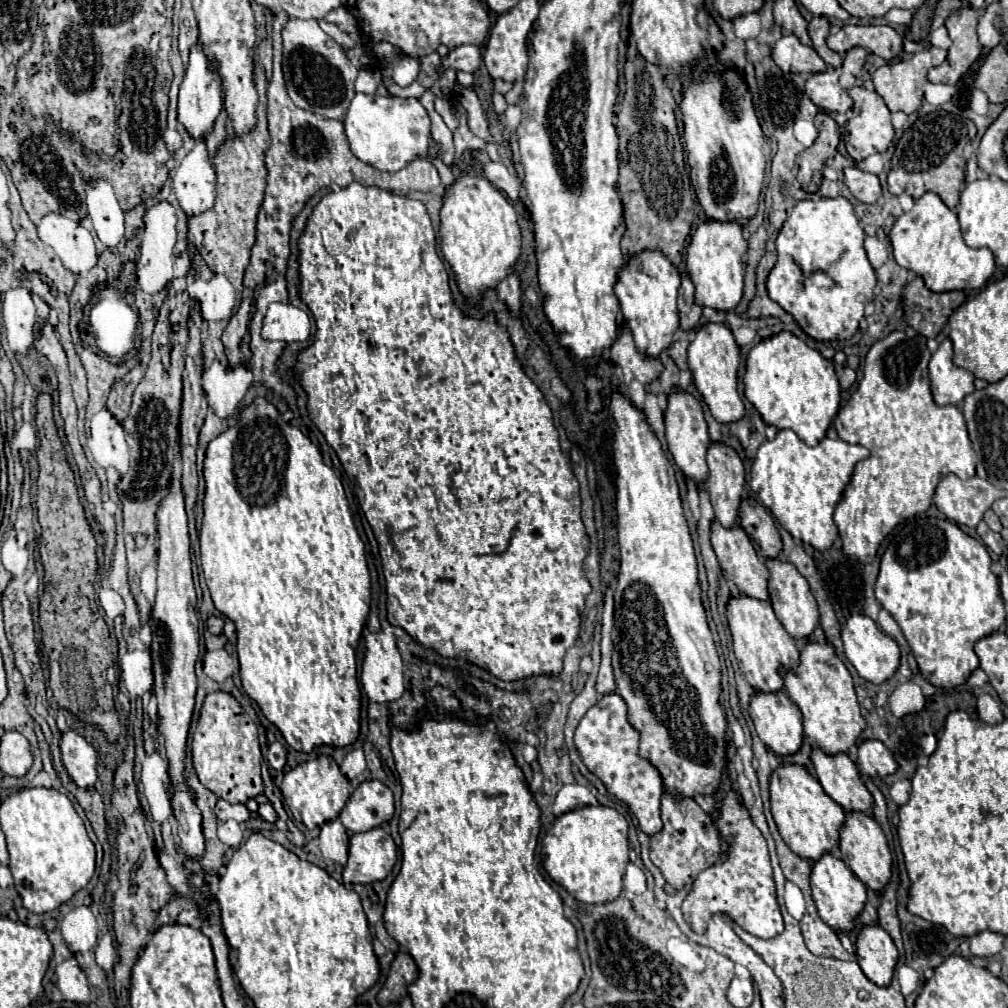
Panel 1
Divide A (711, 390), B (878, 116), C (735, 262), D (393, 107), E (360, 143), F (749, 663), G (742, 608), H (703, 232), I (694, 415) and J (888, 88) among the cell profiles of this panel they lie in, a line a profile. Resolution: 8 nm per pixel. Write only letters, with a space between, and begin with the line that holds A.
A
B
C H
D E
F G
I
J

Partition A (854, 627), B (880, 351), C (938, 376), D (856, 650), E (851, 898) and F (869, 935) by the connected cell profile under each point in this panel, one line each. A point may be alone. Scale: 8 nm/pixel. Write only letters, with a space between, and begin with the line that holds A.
A D
B
C
E
F

